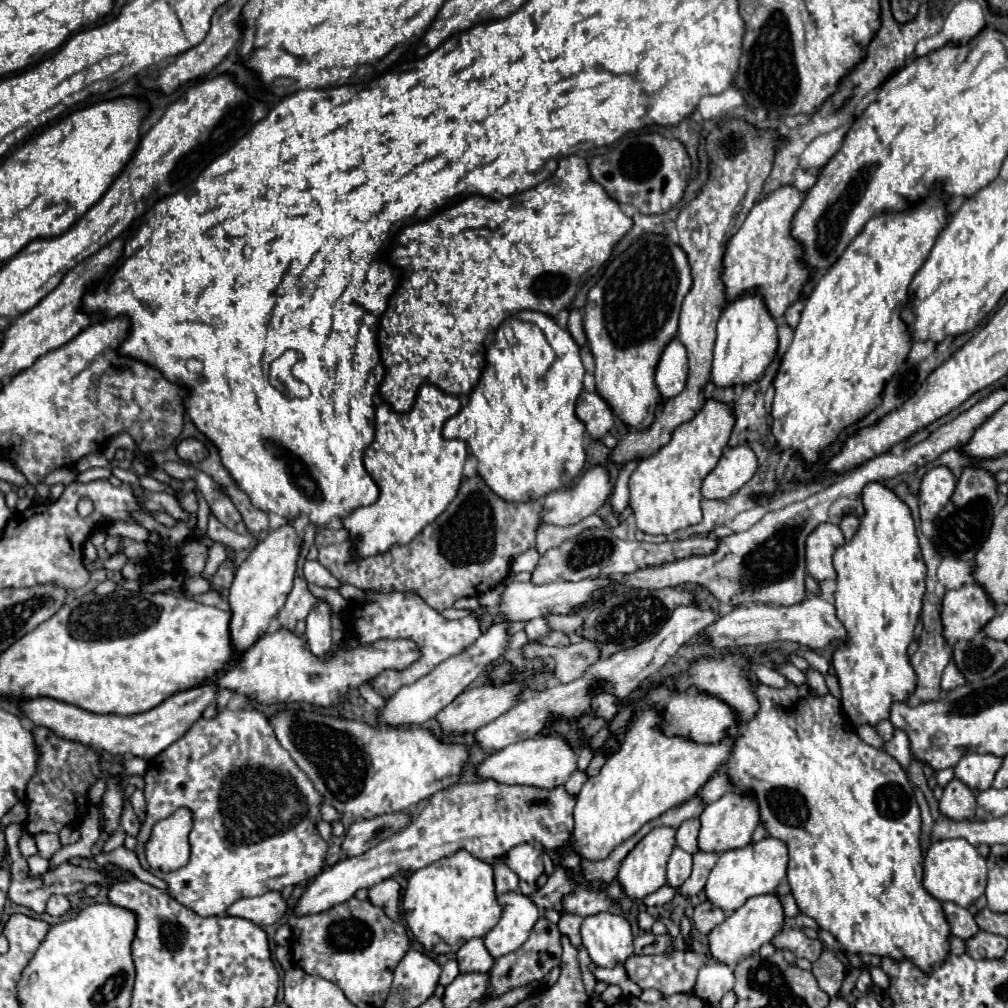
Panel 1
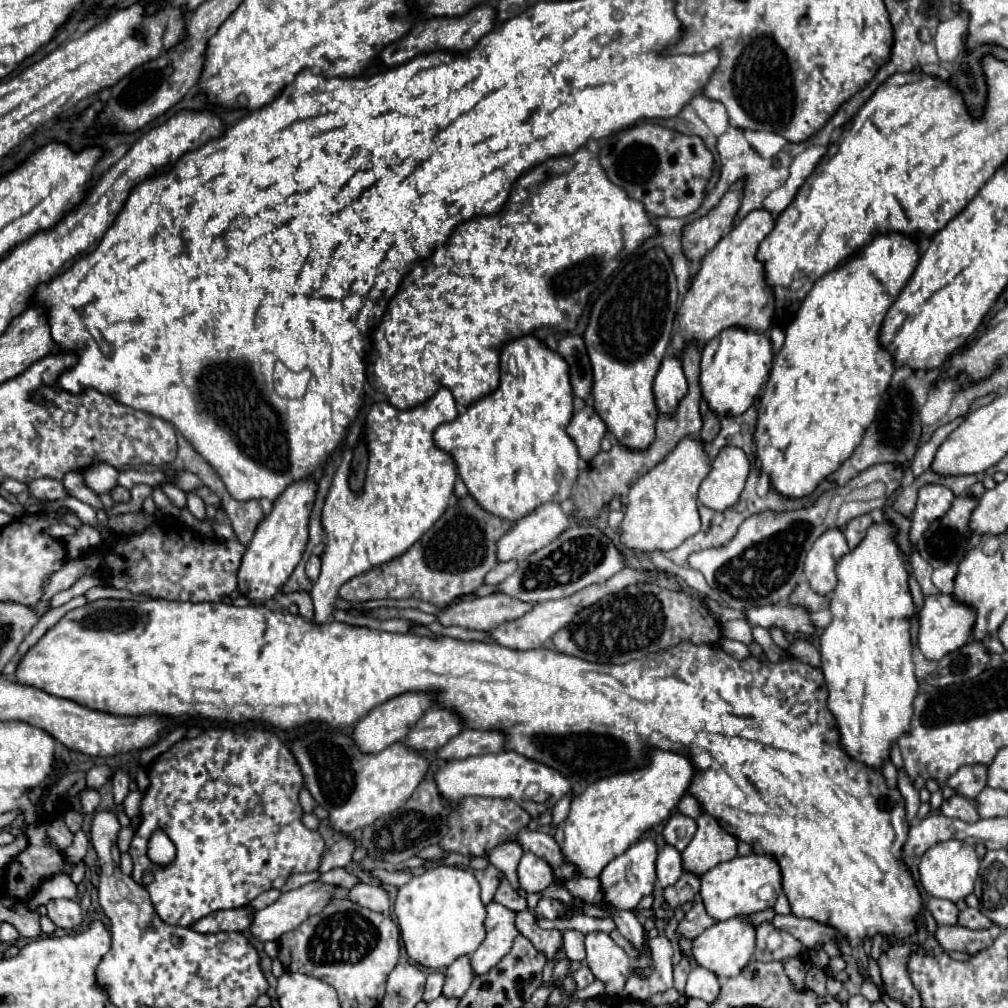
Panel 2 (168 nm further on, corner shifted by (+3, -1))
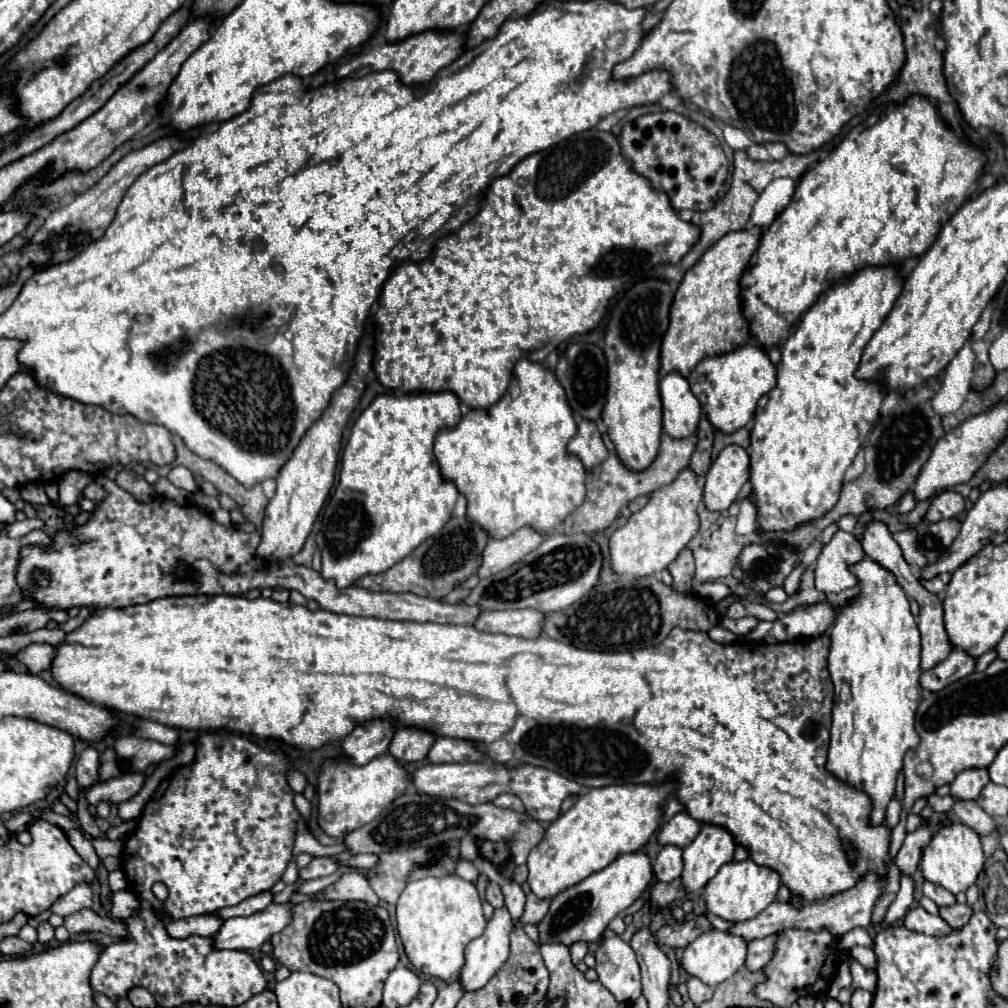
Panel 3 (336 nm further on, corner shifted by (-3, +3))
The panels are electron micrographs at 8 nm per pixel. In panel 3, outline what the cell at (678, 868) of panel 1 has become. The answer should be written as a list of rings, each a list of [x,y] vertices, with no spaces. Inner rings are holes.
[[[673,845],[663,847],[653,863],[653,871],[655,871],[657,881],[673,881],[673,879],[681,877],[681,871],[683,871],[681,849],[673,847]]]

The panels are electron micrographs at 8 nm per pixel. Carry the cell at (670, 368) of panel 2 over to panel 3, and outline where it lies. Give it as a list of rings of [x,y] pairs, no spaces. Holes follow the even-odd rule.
[[[669,373],[659,383],[663,401],[663,431],[671,439],[685,439],[697,431],[701,405],[679,373]]]

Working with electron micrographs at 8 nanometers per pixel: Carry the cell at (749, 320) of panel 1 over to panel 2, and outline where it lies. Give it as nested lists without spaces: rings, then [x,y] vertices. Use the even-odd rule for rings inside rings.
[[[729,327],[703,347],[701,391],[709,409],[719,415],[741,415],[759,397],[763,381],[769,377],[773,361],[771,339],[743,327]]]

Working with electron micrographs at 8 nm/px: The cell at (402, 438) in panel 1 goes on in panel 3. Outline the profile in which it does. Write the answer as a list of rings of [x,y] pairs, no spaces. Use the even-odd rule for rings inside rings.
[[[451,391],[379,395],[355,421],[353,433],[342,452],[339,485],[323,511],[317,549],[323,559],[321,575],[333,579],[337,587],[349,587],[365,575],[377,575],[405,559],[425,539],[433,537],[449,521],[457,501],[457,487],[445,483],[433,455],[433,441],[441,429],[451,429],[461,421],[459,399]]]

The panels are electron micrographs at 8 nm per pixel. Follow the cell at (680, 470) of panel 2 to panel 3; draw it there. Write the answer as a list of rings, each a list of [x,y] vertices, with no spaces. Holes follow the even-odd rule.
[[[685,469],[677,475],[677,479],[655,491],[649,503],[629,517],[629,521],[619,527],[609,537],[609,555],[611,569],[615,575],[631,575],[631,577],[647,577],[657,571],[663,571],[677,559],[681,549],[693,539],[699,531],[697,505],[703,499],[703,479],[699,479],[691,469]]]

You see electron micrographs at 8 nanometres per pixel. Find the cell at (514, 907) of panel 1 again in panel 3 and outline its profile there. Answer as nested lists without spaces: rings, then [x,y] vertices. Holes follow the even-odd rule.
[[[495,909],[485,933],[465,947],[465,965],[459,973],[463,991],[481,989],[507,961],[511,931],[513,919],[507,915],[507,909]]]

